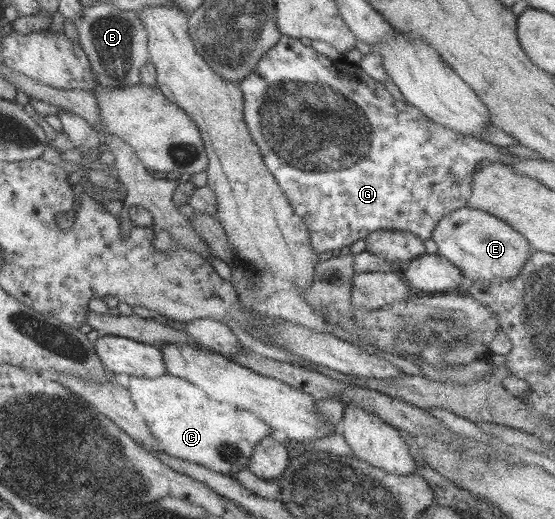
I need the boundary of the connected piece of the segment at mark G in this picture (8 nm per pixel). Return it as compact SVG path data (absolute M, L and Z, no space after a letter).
M283 35L278 43L258 60L254 71L237 84L244 94L244 121L248 126L248 131L254 142L258 144L268 171L273 174L276 182L286 194L294 212L306 223L314 251L323 257L328 256L334 249L342 249L342 247L352 245L358 239L366 240L369 233L378 230L408 231L420 239L430 239L434 228L442 217L468 205L468 198L472 196L471 180L477 163L482 159L488 159L490 162L502 162L503 164L518 161L516 155L510 155L506 150L500 149L500 146L484 142L480 138L466 137L458 131L452 131L452 129L446 129L444 125L432 121L430 117L422 113L422 110L414 107L411 103L402 99L395 99L385 90L384 82L372 79L358 65L345 60L326 57L316 52L312 46L302 45L300 40L286 35Z

